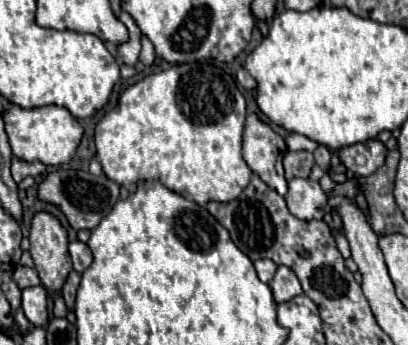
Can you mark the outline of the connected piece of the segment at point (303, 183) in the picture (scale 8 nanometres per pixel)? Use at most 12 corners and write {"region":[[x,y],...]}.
{"region":[[290,179],[284,199],[298,219],[330,213],[320,183]]}

